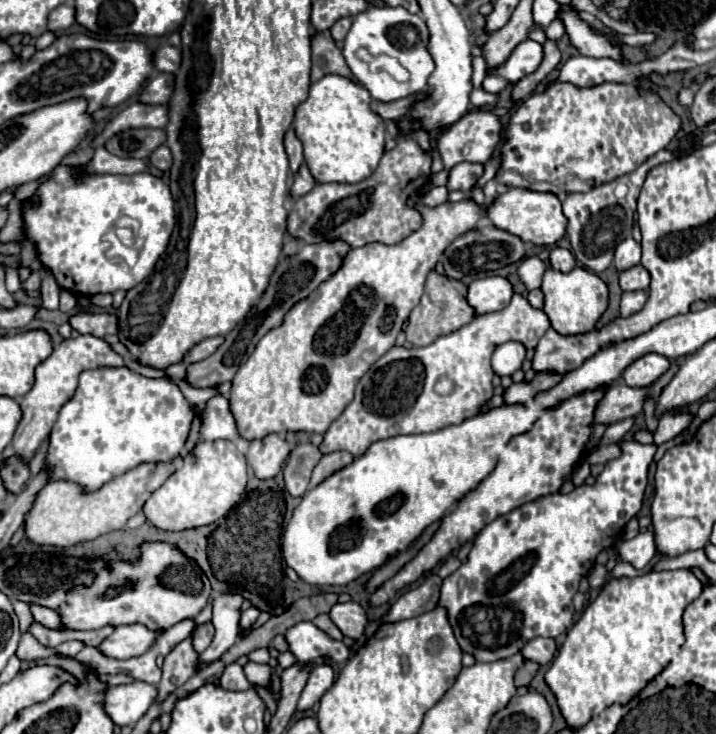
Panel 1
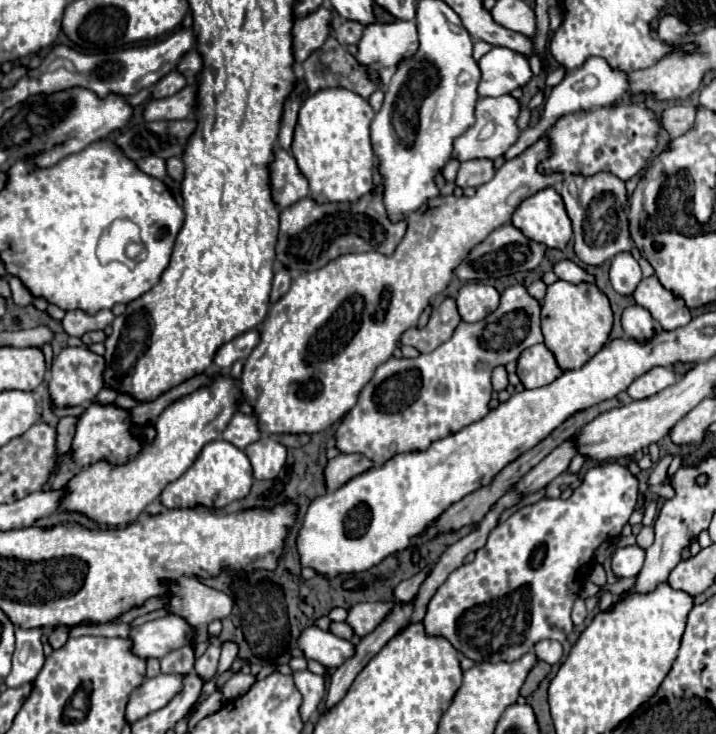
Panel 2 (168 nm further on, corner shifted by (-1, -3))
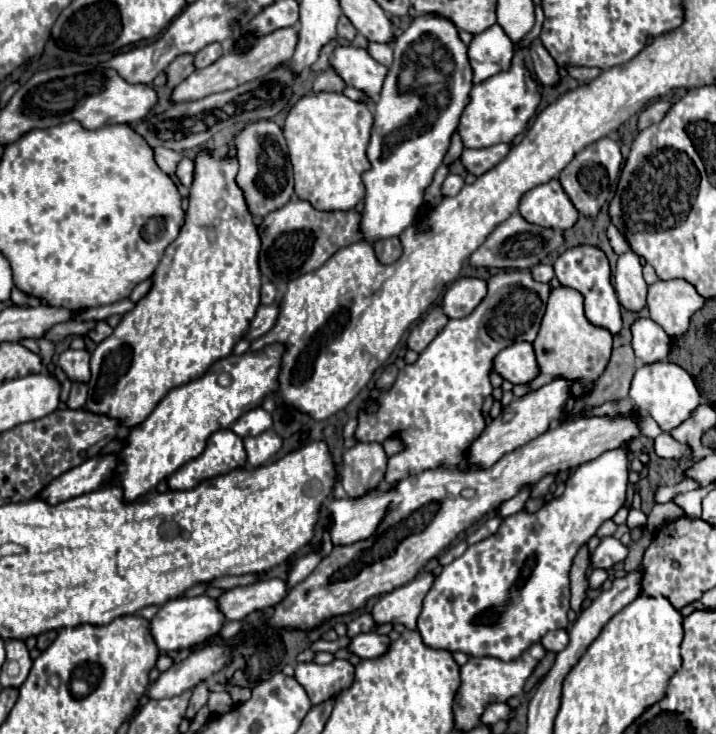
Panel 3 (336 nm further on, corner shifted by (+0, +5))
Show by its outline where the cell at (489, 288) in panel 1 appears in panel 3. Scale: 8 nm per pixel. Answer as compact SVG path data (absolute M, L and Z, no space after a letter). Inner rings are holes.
M460 278L444 294L442 310L448 318L466 318L486 296L488 286L480 278Z

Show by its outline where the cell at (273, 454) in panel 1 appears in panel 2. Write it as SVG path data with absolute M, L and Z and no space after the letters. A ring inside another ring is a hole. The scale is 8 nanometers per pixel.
M263 436L255 444L249 444L245 448L245 454L251 460L253 476L257 480L275 478L281 472L281 468L285 466L285 458L287 458L285 446L269 436Z

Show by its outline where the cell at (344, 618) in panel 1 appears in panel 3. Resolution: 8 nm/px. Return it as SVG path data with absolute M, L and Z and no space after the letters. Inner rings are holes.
M432 572L418 574L410 584L396 588L376 600L372 616L376 624L402 624L408 630L416 628L416 618L422 610L422 600L434 582Z

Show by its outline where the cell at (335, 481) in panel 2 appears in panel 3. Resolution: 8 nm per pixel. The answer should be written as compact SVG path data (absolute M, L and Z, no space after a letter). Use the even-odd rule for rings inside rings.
M358 442L342 456L340 484L348 496L364 496L366 492L384 486L386 452L382 444Z

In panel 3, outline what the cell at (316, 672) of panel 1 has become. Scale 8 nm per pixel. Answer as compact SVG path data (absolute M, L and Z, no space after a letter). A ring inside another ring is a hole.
M334 660L330 664L296 664L294 678L306 690L312 704L322 704L322 700L336 698L340 692L350 688L354 680L354 666L348 660Z

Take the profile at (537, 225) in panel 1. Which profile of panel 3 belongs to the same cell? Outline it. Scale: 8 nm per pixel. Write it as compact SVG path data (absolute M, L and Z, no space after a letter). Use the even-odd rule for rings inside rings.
M550 180L526 192L520 200L520 214L532 224L558 230L568 230L578 220L578 210L570 204L566 192L562 192L558 180Z

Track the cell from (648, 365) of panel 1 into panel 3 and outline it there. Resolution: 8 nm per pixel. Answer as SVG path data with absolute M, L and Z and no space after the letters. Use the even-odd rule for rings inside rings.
M668 360L656 364L642 364L634 374L630 398L642 412L650 414L660 426L660 430L666 434L678 428L684 420L688 420L690 414L700 406L700 392L692 376L682 366L672 364Z

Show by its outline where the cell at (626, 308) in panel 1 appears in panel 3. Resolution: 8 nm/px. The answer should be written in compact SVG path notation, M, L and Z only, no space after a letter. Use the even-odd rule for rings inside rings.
M640 318L632 326L632 348L638 360L644 364L654 364L668 358L670 336L662 332L654 320Z

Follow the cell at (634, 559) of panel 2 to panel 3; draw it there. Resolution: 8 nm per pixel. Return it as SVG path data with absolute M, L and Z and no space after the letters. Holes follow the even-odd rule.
M614 536L600 538L600 544L590 554L590 566L610 570L614 564L626 560L626 556L628 556L628 548L620 540L616 540Z

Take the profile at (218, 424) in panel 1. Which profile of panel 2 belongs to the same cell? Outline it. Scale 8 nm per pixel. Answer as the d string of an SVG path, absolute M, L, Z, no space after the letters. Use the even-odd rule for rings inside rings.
M235 412L231 422L227 424L227 428L223 430L223 440L231 442L233 446L237 448L245 448L249 446L251 442L259 440L261 432L257 430L257 422L255 422L255 416L247 416L243 412Z

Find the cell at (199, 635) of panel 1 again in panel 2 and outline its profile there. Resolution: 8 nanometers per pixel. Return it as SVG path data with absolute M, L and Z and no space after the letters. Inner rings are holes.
M211 644L211 646L205 650L205 654L197 658L197 662L195 662L195 672L197 672L201 678L209 680L209 678L215 674L215 670L217 670L219 654L221 654L221 646L219 646L219 644Z

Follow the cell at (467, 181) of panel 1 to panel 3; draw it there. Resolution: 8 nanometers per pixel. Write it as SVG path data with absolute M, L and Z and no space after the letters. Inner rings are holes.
M494 144L488 148L480 148L480 150L464 150L462 164L468 172L480 176L488 172L490 168L494 168L510 152L510 148L512 144Z

